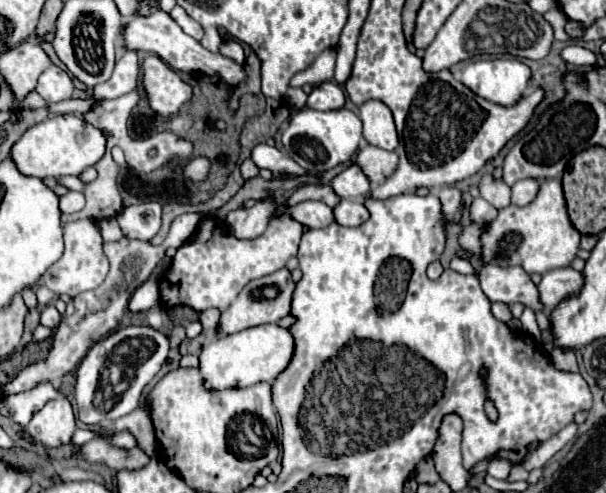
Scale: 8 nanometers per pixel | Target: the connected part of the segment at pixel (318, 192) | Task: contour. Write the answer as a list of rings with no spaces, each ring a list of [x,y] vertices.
[[[302,185],[292,193],[290,199],[286,199],[284,207],[288,209],[288,207],[294,207],[308,199],[316,199],[316,201],[322,201],[322,203],[334,205],[334,207],[342,201],[342,197],[338,197],[330,185]]]

